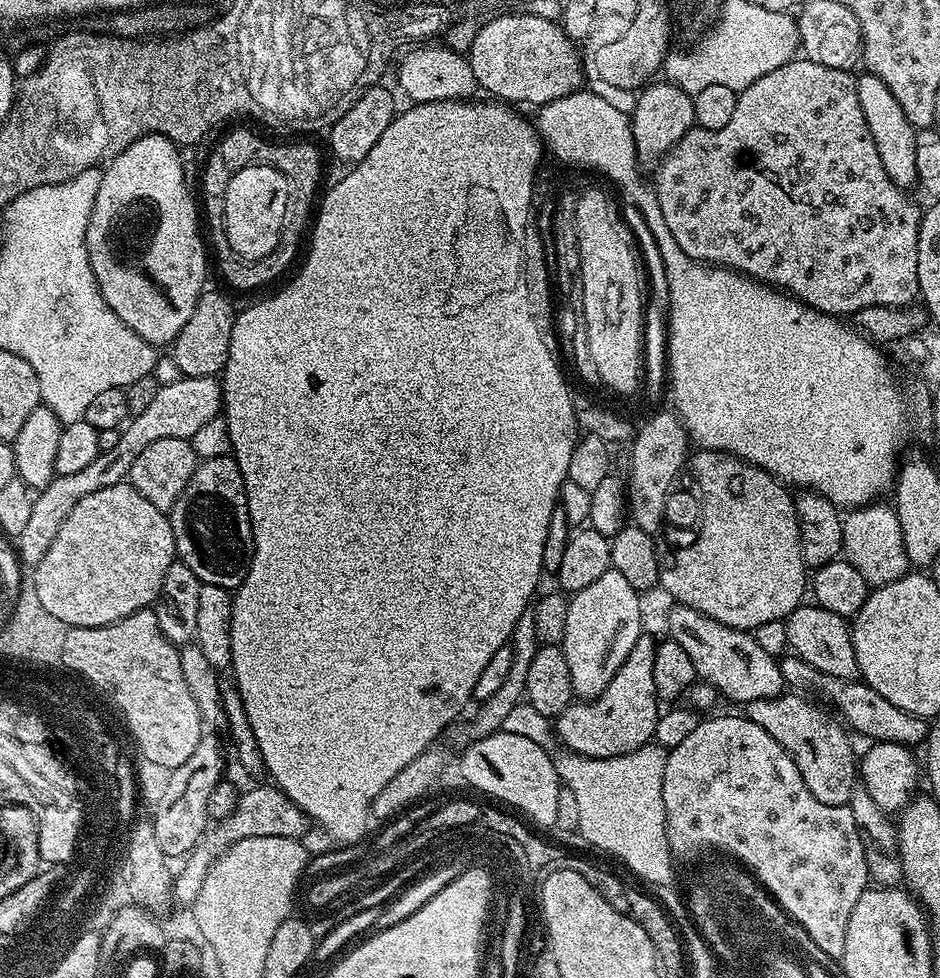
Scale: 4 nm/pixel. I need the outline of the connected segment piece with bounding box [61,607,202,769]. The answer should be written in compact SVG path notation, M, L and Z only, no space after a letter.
M151 607L106 626L69 627L66 639L61 665L112 695L143 759L174 769L194 754L194 746L198 746L202 735L198 705L182 676L177 645L160 632Z

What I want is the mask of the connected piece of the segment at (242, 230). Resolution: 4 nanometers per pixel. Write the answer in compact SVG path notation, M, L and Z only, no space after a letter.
M255 164L233 171L230 182L226 186L224 228L226 238L229 239L229 245L236 257L240 257L241 260L266 258L266 254L270 254L270 250L278 246L286 217L288 217L288 183L281 172L265 164Z

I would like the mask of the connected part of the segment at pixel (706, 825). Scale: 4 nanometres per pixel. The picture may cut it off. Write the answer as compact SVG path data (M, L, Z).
M743 714L701 719L700 724L694 726L694 730L690 730L690 735L684 741L678 742L678 746L674 746L666 755L666 774L662 774L662 806L668 827L668 846L677 857L696 856L707 848L717 848L718 851L733 856L736 862L743 865L763 885L765 891L787 912L788 916L810 934L810 938L826 954L835 958L843 957L846 950L846 926L850 926L850 914L854 911L858 898L862 898L862 894L870 884L864 843L854 822L854 814L850 814L847 806L826 806L826 802L818 802L818 798L814 798L814 794L806 790L806 782L802 782L802 774L798 774L794 758L790 758L790 754L786 754L786 750L782 750L782 746L778 746L778 742L774 742L774 738L770 738L770 734L762 730L762 726L758 726L758 722L750 722Z

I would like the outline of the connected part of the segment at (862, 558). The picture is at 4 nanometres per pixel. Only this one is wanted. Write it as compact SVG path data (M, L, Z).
M873 502L862 508L851 509L843 517L844 550L843 559L849 560L866 578L872 588L881 588L898 578L909 575L910 565L906 558L906 542L902 542L902 526L898 526L895 507L884 505L884 502Z

